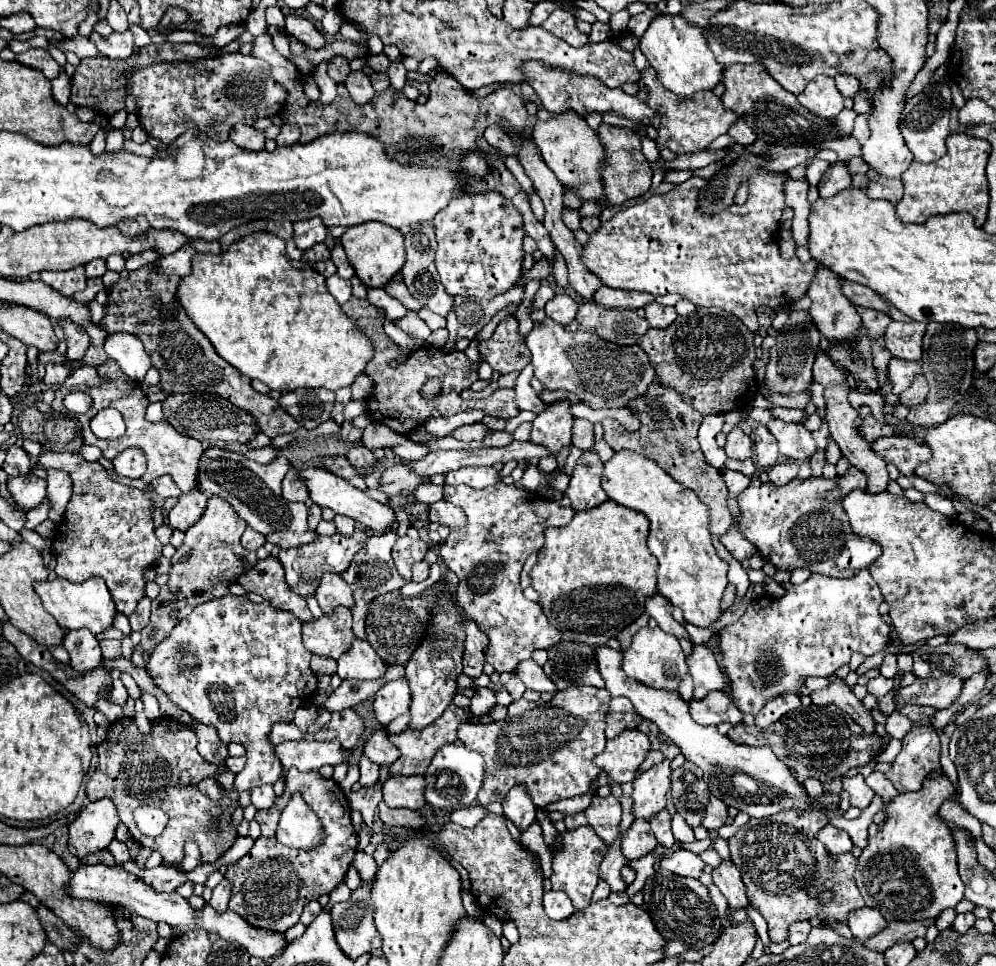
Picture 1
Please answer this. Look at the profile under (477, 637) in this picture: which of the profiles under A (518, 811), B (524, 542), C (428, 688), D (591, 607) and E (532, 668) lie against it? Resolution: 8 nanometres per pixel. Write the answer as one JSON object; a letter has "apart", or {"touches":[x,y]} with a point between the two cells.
{"A":"apart","B":{"touches":[483,633]},"C":{"touches":[463,644]},"D":"apart","E":"apart"}

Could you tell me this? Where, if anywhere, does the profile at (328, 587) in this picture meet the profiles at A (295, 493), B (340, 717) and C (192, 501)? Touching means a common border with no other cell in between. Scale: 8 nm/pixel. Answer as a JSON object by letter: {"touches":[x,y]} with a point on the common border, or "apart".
{"A":"apart","B":"apart","C":"apart"}

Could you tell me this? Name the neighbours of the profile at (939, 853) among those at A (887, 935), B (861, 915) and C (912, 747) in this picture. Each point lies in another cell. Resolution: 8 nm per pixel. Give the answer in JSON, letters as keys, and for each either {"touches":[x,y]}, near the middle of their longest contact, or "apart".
{"A":{"touches":[910,921]},"B":{"touches":[878,910]},"C":{"touches":[921,784]}}

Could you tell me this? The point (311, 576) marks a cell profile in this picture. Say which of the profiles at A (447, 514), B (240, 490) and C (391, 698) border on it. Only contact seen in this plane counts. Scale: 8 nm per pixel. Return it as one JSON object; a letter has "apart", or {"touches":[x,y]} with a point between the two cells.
{"A":"apart","B":{"touches":[299,544]},"C":"apart"}

